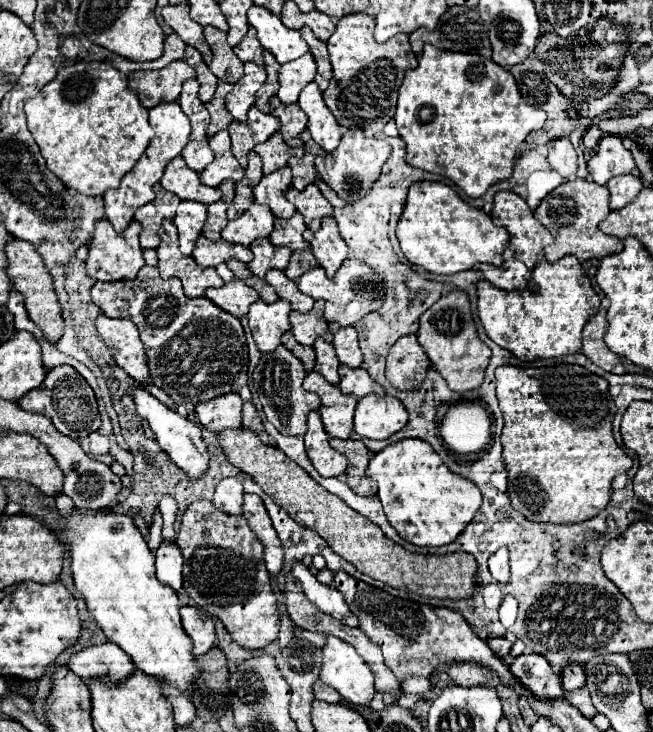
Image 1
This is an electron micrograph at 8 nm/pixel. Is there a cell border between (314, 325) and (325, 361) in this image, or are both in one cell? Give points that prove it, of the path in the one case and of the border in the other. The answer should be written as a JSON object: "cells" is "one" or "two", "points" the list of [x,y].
{"cells":"two","points":[[313,346],[314,342],[317,339],[319,339],[319,337],[322,337],[324,338],[324,340],[327,340],[328,342],[332,343]]}

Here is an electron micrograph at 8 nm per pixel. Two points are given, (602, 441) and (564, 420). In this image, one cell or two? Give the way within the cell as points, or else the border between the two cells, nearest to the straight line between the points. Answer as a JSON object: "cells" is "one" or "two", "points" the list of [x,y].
{"cells":"one","points":[[588,422]]}

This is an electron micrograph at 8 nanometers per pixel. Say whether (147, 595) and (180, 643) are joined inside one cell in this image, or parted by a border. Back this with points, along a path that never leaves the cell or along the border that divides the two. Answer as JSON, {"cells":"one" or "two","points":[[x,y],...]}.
{"cells":"one","points":[[161,617]]}

